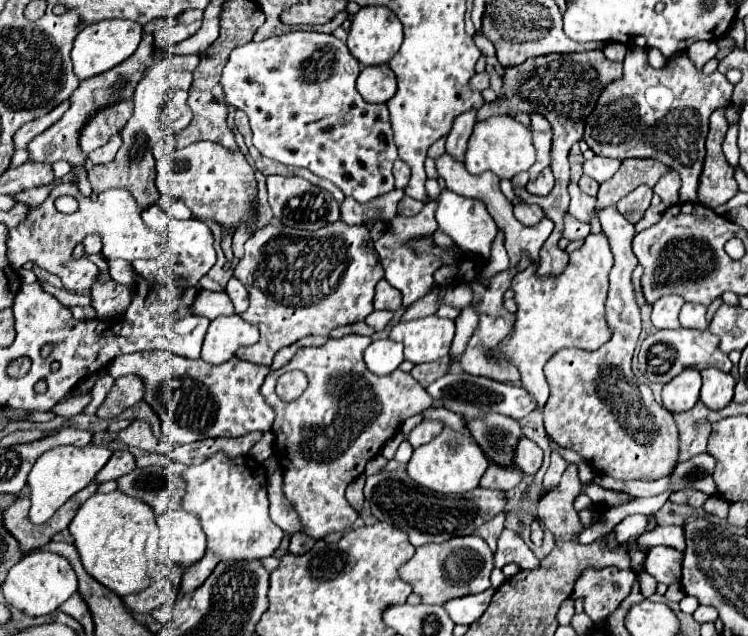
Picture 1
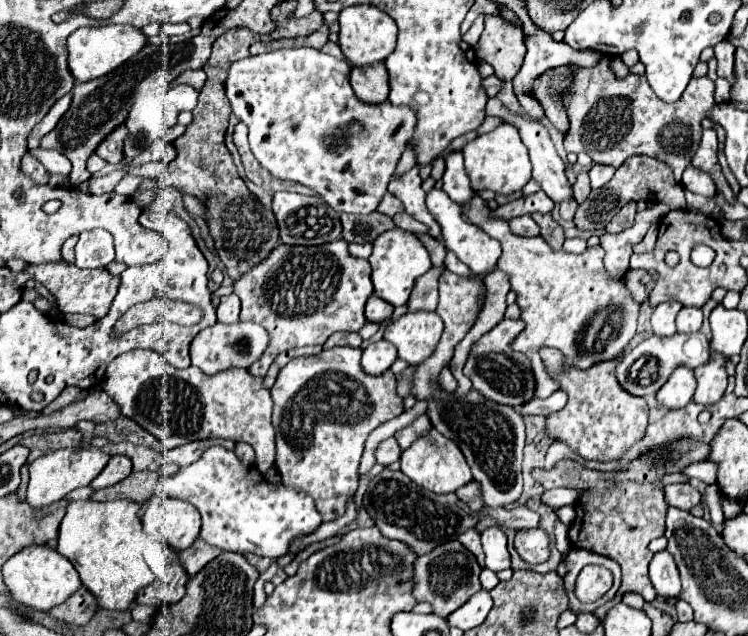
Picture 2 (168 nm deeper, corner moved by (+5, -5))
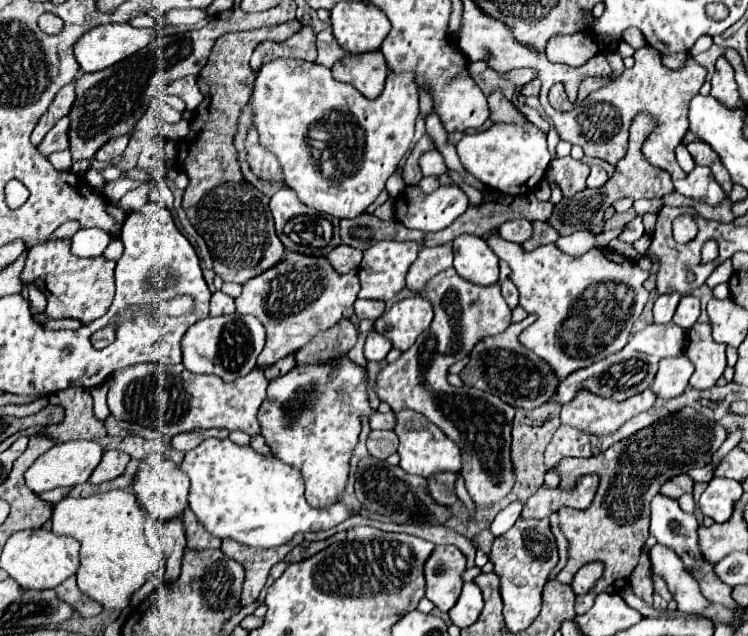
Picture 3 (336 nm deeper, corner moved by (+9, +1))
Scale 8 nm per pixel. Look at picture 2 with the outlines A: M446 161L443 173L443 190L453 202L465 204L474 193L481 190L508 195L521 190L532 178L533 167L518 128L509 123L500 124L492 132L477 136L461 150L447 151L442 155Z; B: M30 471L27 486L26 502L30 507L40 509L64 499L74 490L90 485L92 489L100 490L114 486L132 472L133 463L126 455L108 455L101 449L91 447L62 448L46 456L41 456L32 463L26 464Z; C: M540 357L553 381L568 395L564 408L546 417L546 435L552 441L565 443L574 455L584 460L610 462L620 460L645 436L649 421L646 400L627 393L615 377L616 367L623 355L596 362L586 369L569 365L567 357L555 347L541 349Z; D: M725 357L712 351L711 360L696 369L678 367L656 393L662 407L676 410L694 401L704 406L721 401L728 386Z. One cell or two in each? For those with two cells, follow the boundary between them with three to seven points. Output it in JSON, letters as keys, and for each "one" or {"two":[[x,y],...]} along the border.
{"A":{"two":[[461,150],[465,173],[469,180],[469,185],[475,192]]},"B":{"two":[[110,457],[103,468],[91,480],[90,484]]},"C":"one","D":{"two":[[693,369],[696,380],[693,400]]}}

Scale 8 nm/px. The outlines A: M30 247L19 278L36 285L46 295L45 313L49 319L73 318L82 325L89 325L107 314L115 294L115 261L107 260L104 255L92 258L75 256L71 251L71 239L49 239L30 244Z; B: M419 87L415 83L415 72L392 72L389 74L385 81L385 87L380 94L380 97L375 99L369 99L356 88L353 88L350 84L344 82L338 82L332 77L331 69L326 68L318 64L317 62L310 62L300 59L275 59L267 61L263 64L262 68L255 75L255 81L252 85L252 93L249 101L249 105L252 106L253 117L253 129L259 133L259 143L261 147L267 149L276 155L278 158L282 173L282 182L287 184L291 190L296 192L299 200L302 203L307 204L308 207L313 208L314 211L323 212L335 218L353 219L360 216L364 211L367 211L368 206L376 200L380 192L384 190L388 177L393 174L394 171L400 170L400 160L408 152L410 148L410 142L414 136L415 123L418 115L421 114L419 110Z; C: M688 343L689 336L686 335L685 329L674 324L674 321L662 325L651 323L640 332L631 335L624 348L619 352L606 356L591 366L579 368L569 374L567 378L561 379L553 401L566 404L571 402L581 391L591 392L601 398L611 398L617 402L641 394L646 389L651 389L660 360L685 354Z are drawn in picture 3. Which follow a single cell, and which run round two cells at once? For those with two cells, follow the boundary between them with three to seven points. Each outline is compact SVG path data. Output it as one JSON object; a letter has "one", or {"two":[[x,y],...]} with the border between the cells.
{"A":"one","B":"one","C":"one"}

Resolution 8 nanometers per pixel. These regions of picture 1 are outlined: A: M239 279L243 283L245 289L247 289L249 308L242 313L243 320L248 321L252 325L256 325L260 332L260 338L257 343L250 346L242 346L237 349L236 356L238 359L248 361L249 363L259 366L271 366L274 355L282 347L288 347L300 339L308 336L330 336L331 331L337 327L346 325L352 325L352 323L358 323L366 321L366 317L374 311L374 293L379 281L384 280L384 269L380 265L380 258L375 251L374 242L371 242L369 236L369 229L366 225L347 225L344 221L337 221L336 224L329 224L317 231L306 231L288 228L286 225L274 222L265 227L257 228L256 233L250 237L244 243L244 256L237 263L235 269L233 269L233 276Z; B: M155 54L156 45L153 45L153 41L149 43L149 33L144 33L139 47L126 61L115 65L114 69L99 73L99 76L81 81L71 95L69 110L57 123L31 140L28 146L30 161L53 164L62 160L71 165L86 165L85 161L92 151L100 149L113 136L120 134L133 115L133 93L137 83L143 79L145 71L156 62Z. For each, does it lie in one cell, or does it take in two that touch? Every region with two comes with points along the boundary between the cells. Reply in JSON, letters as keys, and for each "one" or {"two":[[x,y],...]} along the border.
{"A":"one","B":{"two":[[131,100],[120,100],[100,109],[82,127],[78,145],[88,155]]}}

